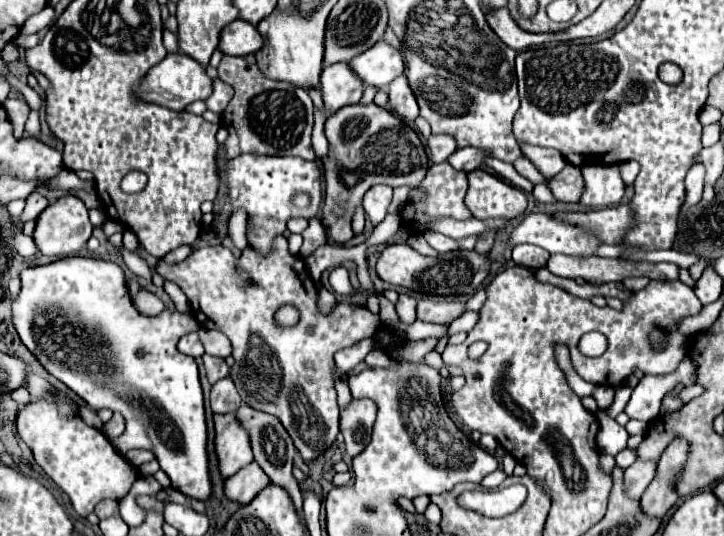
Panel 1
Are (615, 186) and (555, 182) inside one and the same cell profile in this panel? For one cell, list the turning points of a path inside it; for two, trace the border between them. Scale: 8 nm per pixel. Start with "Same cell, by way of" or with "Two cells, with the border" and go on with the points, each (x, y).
Two cells, with the border (578, 206), (580, 198), (582, 197), (582, 194), (584, 193), (585, 189), (585, 181), (583, 179), (580, 168)

